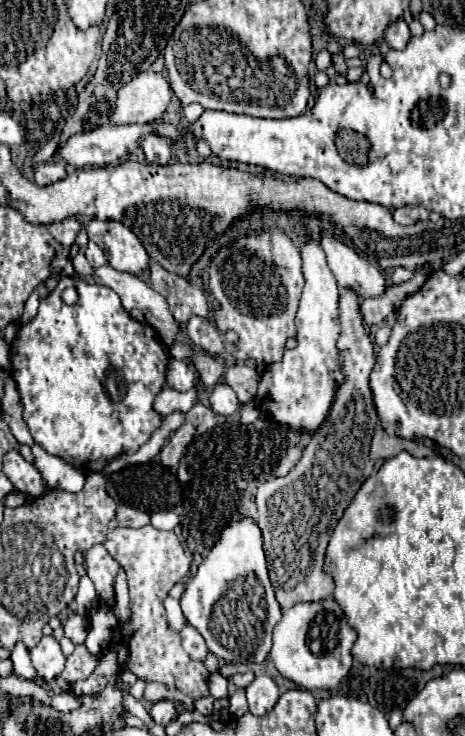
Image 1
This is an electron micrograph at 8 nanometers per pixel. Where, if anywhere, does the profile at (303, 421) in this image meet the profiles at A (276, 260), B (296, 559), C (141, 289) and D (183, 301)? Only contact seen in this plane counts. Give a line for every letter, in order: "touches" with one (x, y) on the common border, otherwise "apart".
A: touches (301, 292)
B: touches (340, 329)
C: apart
D: apart

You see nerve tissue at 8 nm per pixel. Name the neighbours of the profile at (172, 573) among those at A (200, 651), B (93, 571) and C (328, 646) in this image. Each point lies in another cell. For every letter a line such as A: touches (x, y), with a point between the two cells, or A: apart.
A: touches (186, 651)
B: touches (111, 555)
C: apart

